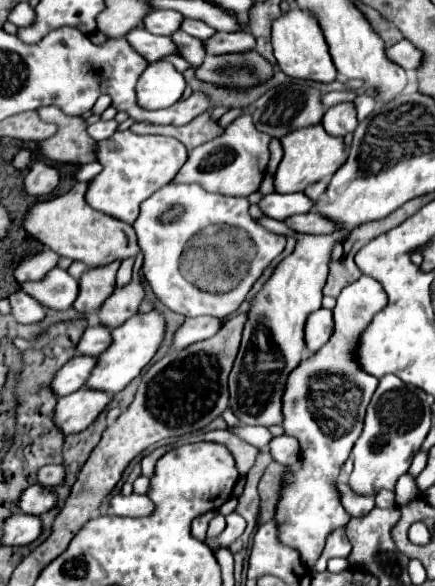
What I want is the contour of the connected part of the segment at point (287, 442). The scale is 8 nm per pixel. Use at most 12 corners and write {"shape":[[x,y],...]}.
{"shape":[[291,436],[273,438],[271,456],[287,466],[299,466],[299,442]]}

